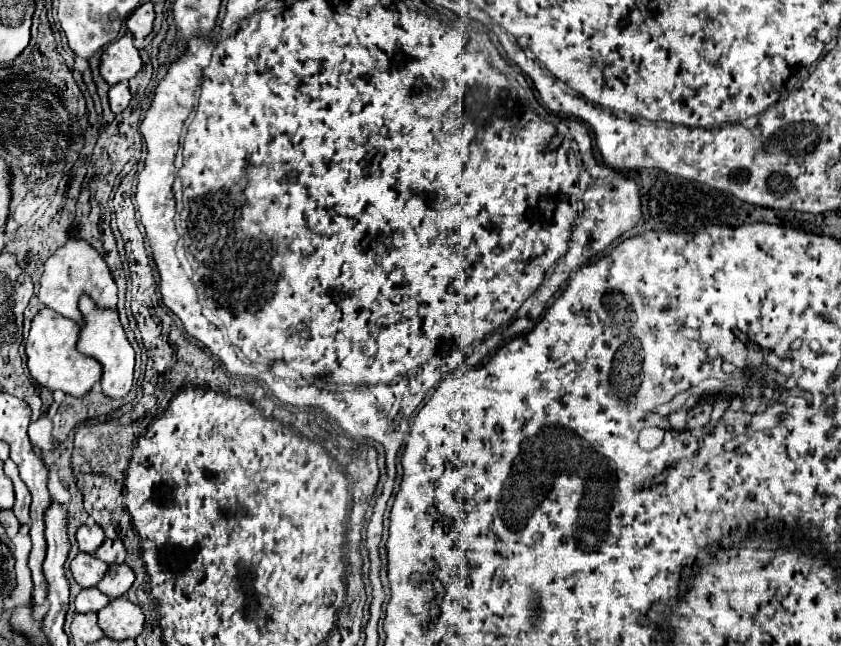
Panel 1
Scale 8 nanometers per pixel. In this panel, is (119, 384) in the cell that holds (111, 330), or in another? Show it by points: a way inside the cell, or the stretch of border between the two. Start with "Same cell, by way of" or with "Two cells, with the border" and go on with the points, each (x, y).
Same cell, by way of (109, 356)

